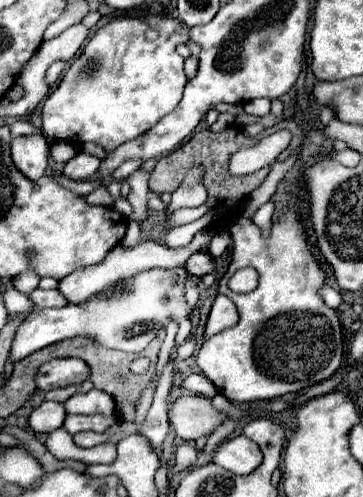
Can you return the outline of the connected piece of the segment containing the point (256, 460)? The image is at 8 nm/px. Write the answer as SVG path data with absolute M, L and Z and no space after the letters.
M244 434L224 440L212 454L212 462L234 472L234 474L250 474L262 462L262 452L256 442L248 440Z

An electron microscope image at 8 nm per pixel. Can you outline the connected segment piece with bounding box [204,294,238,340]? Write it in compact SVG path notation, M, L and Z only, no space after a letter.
M218 294L214 300L214 306L210 310L208 322L206 322L206 330L204 330L204 340L208 340L210 336L234 326L238 322L238 312L236 306L232 304L230 298Z

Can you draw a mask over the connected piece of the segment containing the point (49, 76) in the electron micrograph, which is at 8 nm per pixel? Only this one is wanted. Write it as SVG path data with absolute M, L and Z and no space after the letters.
M54 62L54 64L48 68L48 72L46 72L46 84L48 84L48 86L54 86L54 84L60 80L60 74L62 74L64 68L66 68L66 62Z

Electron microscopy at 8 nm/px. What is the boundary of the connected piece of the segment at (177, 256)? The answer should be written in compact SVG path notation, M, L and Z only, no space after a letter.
M206 228L206 230L200 230L200 232L192 238L192 242L190 242L188 246L184 246L184 248L168 248L168 246L162 246L162 244L152 242L152 240L142 242L142 244L138 244L138 246L134 246L134 248L128 248L128 250L116 246L116 248L104 258L104 262L94 264L92 268L80 268L80 270L68 274L66 278L62 278L58 290L64 294L64 298L66 298L70 304L82 304L82 302L86 302L88 298L92 298L92 296L96 296L98 292L102 292L104 288L110 288L110 286L114 286L116 282L126 280L126 278L130 278L130 276L134 276L134 274L138 274L138 272L142 272L142 270L184 266L184 262L186 262L192 254L196 254L196 252L202 250L202 248L208 248L210 242L212 242L212 238L214 238L214 230L212 230L212 228Z

